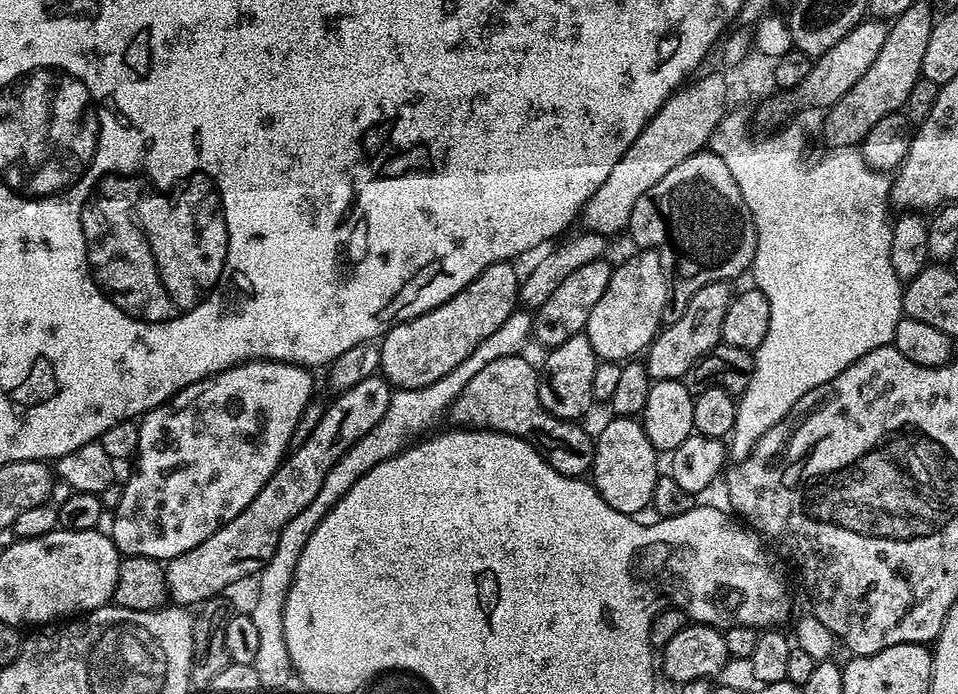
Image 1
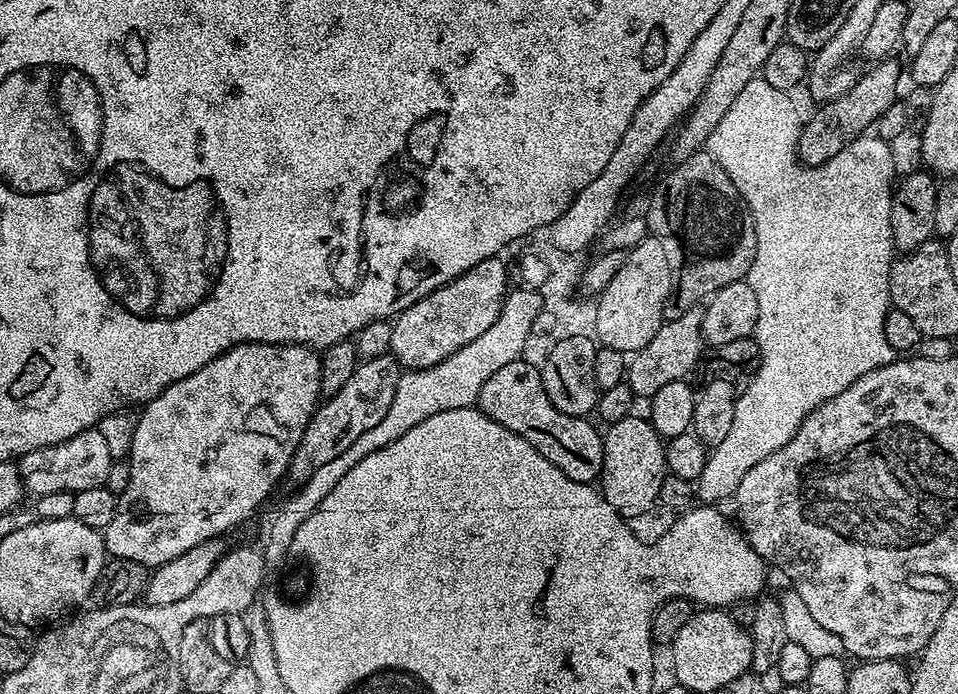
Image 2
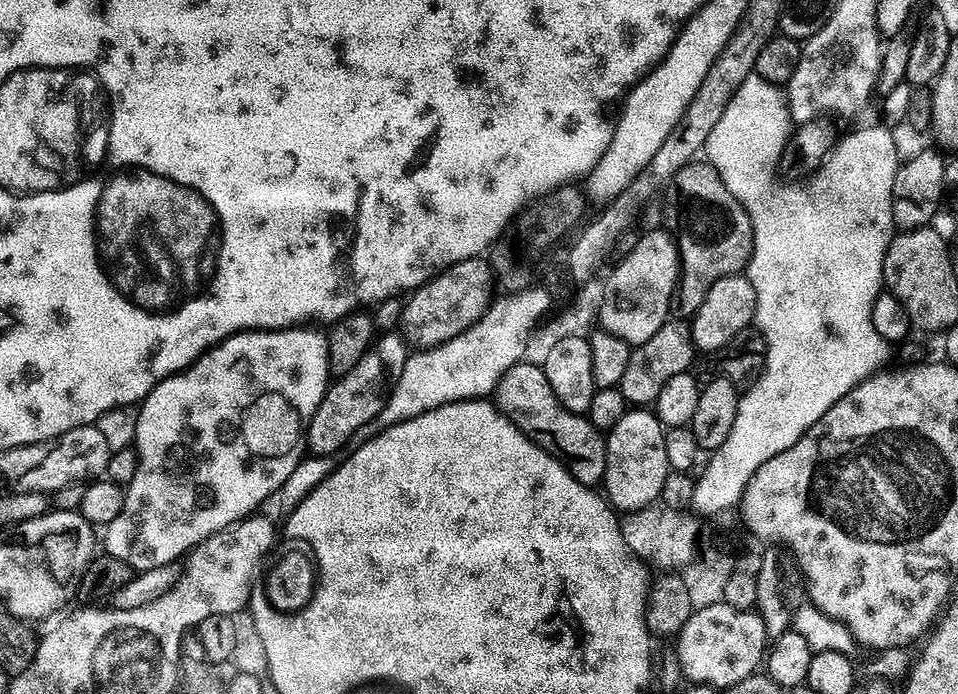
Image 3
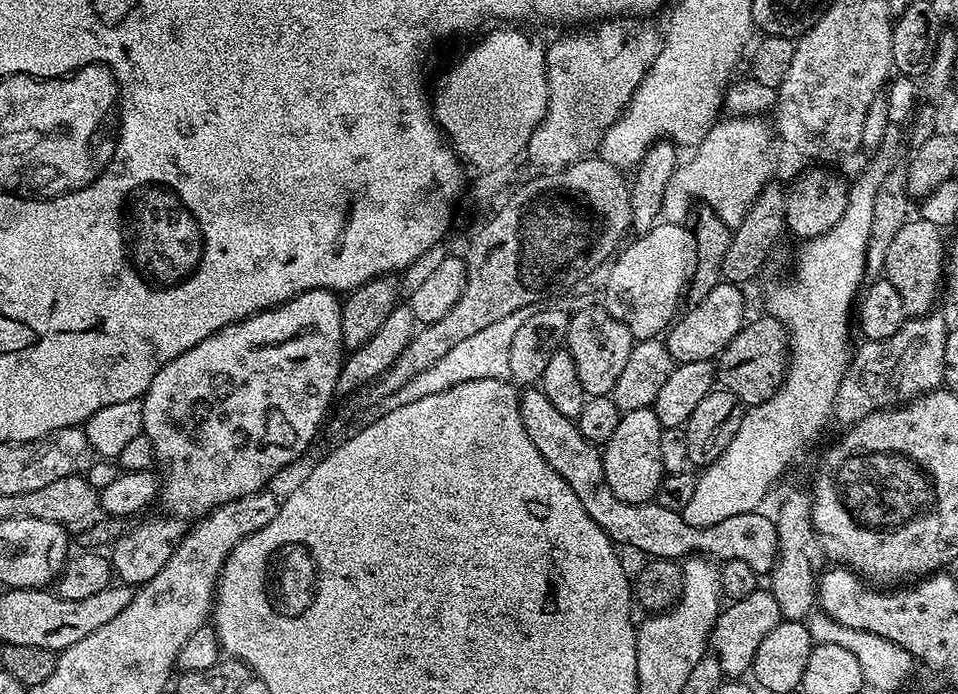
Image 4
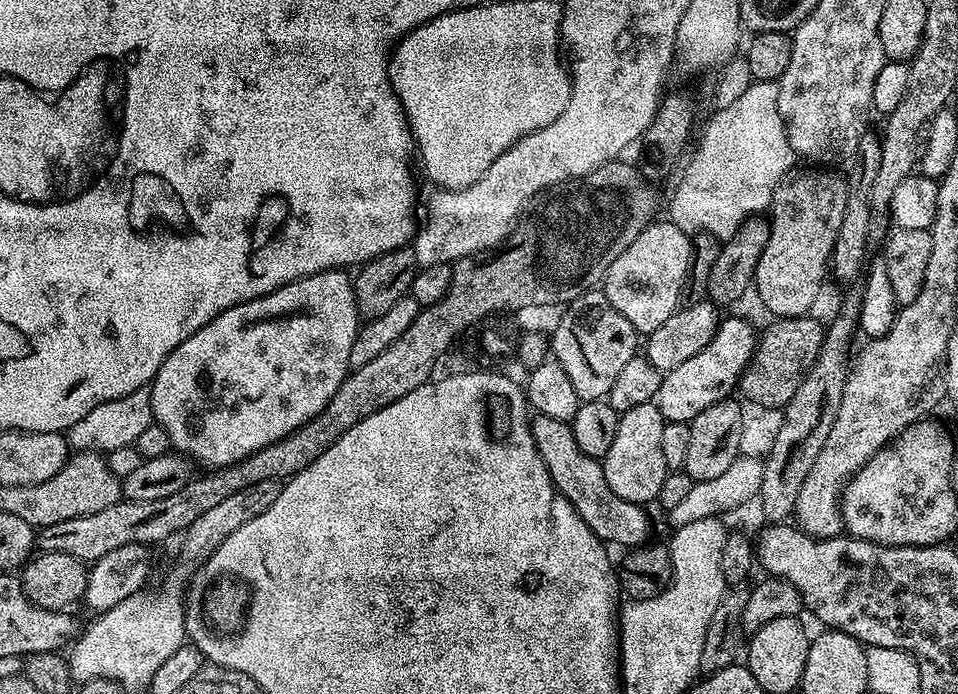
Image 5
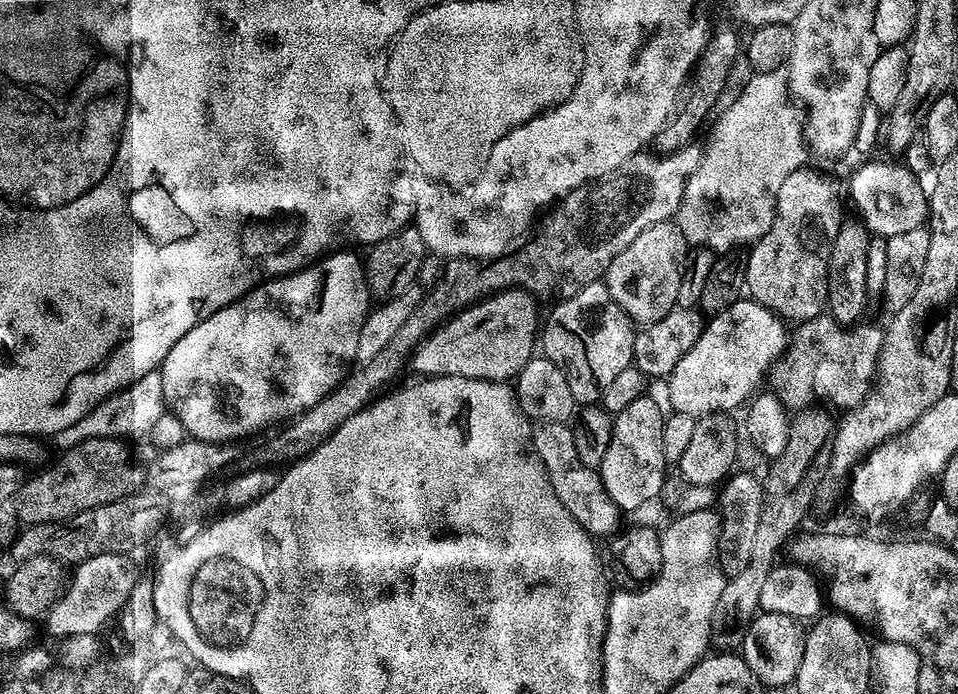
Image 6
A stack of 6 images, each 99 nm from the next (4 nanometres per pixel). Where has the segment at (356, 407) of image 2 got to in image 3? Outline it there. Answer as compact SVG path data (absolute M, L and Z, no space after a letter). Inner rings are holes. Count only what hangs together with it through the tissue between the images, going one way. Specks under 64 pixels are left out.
M388 330L375 337L368 352L362 354L354 368L335 377L324 391L318 410L310 418L306 429L306 444L315 455L329 456L345 443L366 422L370 422L382 410L386 393L398 382L402 366L406 366L410 355L409 345L396 330Z

